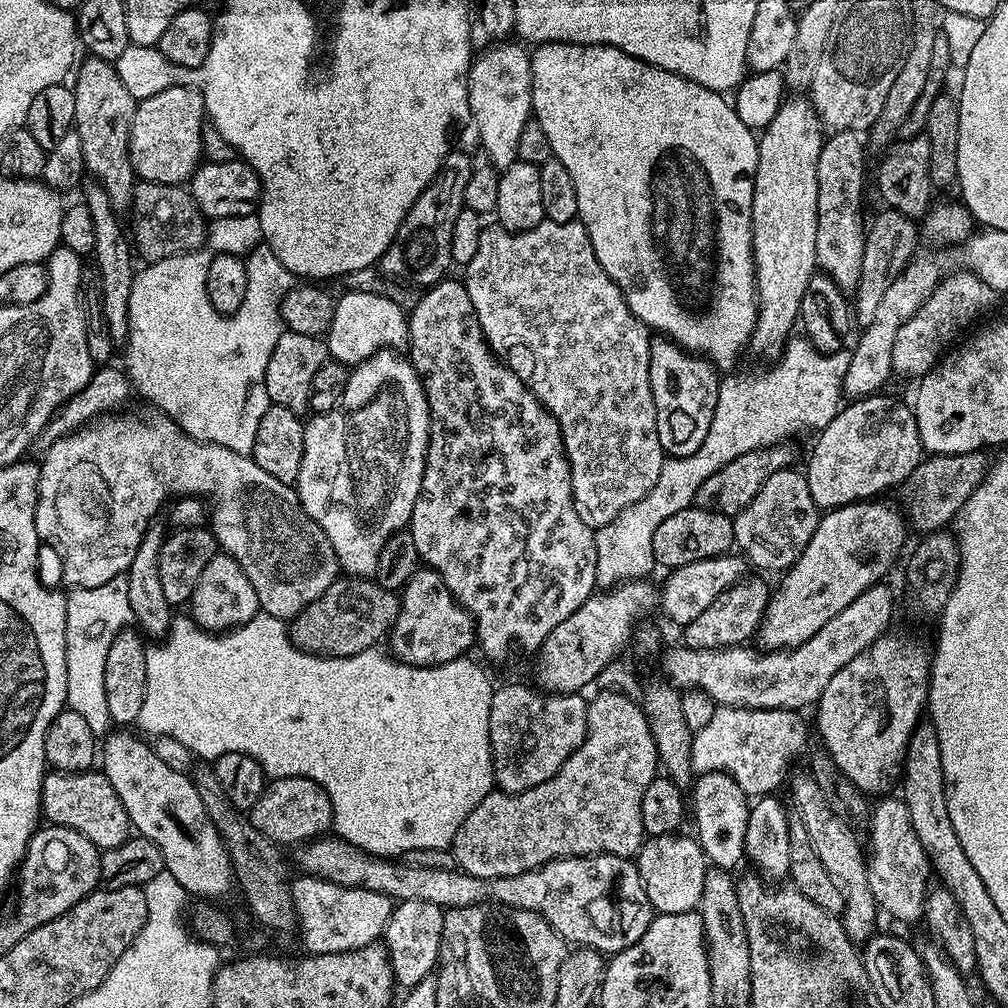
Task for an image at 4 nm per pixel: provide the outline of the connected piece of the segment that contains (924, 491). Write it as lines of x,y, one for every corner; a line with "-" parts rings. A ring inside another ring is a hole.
979,451
958,456
932,454
921,460
920,465
902,485
905,508
903,511
915,531
917,528
920,534
938,532
947,529
955,521
964,509
964,504
976,493
990,471
989,461
984,461
984,456
985,453

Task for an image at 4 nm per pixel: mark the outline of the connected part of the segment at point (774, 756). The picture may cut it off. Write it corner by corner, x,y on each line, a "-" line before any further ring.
717,707
702,730
693,733
691,766
695,775
725,772
732,776
738,786
750,798
769,796
775,793
782,782
788,762
803,752
806,746
806,726
801,716
793,709
779,708
726,708

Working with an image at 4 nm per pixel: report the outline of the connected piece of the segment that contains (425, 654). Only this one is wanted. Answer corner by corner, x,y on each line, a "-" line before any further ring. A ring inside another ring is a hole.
421,566
416,573
409,578
408,583
402,589
400,596
400,613
394,623
391,632
387,633
386,644
391,655
404,664
413,664
419,668
429,668
432,664
445,664
451,660
461,659
476,644
476,622
472,615
450,594
446,582
434,571
434,569

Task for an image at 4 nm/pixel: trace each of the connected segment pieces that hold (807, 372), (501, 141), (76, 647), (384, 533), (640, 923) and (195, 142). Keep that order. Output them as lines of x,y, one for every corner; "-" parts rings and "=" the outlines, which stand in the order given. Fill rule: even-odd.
806,338
796,339
789,339
784,355
765,367
768,368
765,372
723,381
704,447
695,456
665,459
658,482
654,482
652,489
641,500
618,514
618,519
624,520
624,528
616,528
615,522
604,525
608,532
616,532
616,540
620,540
620,536
628,536
628,544
644,544
639,553
641,557
651,557
648,540
654,542
658,526
662,526
670,514
678,514
678,510
689,507
698,486
702,486
702,482
706,482
706,478
710,478
710,474
718,471
723,464
747,452
780,446
783,440
799,432
808,432
811,428
823,430
835,418
842,407
849,353
823,356
=
501,42
483,49
473,59
472,68
468,72
468,101
472,111
471,123
476,124
476,132
480,135
483,155
490,158
490,162
498,169
507,170
517,161
519,139
522,132
533,119
532,114
532,57
529,49
519,43
=
127,575
115,576
97,588
78,588
67,593
66,606
66,690
67,707
73,708
89,724
90,730
97,738
107,737
112,719
110,706
106,706
105,663
111,643
118,638
119,632
133,623
128,597
=
390,348
355,365
351,374
347,403
313,415
305,423
305,450
294,487
306,513
330,540
339,567
368,578
375,573
382,546
395,532
409,527
424,473
424,464
406,464
408,448
414,443
406,438
414,438
414,432
403,398
380,391
391,384
419,385
420,376
407,355
=
317,838
301,847
300,852
300,864
305,873
309,876
316,876
319,880
328,880
331,884
341,884
347,888
365,888
366,890
374,890
375,892
381,892
387,896
391,896
393,901
399,902
402,900
425,900
426,902
434,902
434,906
443,908
445,910
450,908
465,908
466,906
474,906
475,904
487,904
489,902
495,902
497,905
505,908
521,908
527,912
536,912
542,919
547,922
559,936
569,945
579,946
582,948
593,948
596,952
601,954
615,954
626,950
630,946
634,946
634,942
638,942
638,938
642,938
642,934
646,934
646,930
650,926
654,915
654,909
647,900
646,890
643,889
642,878
639,876
639,870
637,865
633,863
627,856
567,856
565,860
552,860
548,864
542,865
541,868
535,868
533,872
523,872
517,876
503,876
502,878
494,878
493,880
483,880
477,876
471,876
469,872
450,870
422,870
421,868
414,868
406,862
393,862
388,858
381,858
378,856
372,856
369,852
364,852
361,848
355,848
353,844
348,844
345,840
339,838
=
174,86
139,101
128,139
130,162
137,177
159,184
183,185
191,181
202,163
204,124
206,128
204,98
193,88

